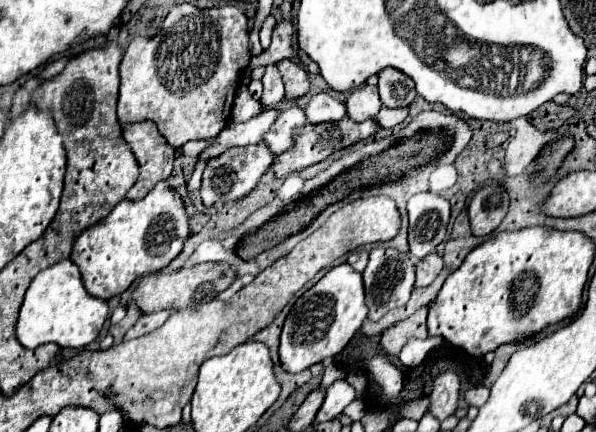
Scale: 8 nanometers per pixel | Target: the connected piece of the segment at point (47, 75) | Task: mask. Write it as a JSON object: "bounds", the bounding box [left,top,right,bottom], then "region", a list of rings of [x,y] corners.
{"bounds":[38,57,69,80],"region":[[[64,57],[47,64],[47,67],[38,75],[40,79],[48,80],[59,74],[66,66],[69,58]]]}

